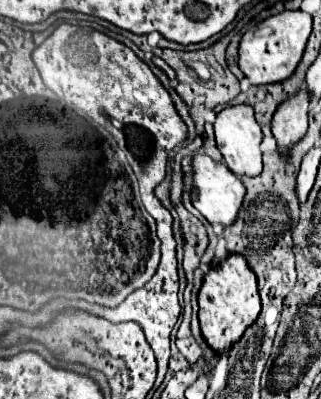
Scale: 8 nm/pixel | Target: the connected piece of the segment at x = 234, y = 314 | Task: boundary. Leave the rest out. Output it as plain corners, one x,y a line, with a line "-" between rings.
228,254
222,262
218,262
214,268
210,268
208,274
204,274
202,288
198,292
198,306
200,306
198,318
200,318
202,336
206,338
206,342
212,350
222,352
242,338
244,330
260,314
260,296
258,296
256,274
252,274
252,268
248,266
248,262
242,254

